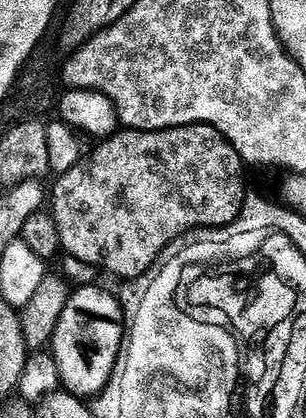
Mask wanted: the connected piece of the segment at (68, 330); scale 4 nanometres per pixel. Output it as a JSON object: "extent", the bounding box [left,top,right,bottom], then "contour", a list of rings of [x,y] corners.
{"extent":[49,294,125,401],"contour":[[[75,294],[68,298],[57,321],[49,352],[56,361],[62,390],[88,401],[94,395],[102,396],[116,374],[119,352],[125,342],[125,315],[123,319],[123,311],[111,295]]]}

